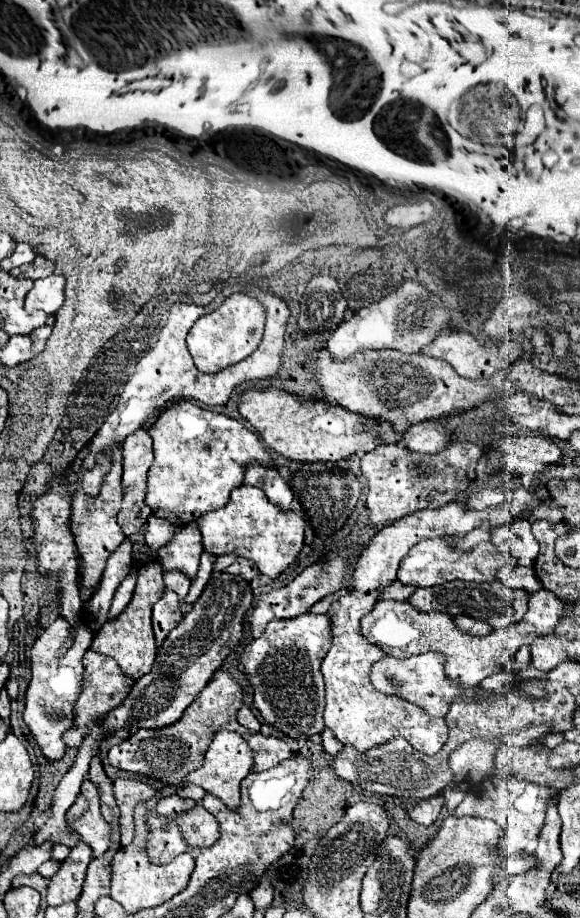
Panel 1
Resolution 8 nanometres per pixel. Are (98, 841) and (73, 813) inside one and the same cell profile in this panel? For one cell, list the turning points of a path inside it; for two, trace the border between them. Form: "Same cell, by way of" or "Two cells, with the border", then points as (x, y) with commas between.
Two cells, with the border (71, 825), (75, 819), (78, 819), (82, 814), (84, 814), (86, 810), (88, 810), (88, 800), (86, 800), (84, 796), (79, 795)

